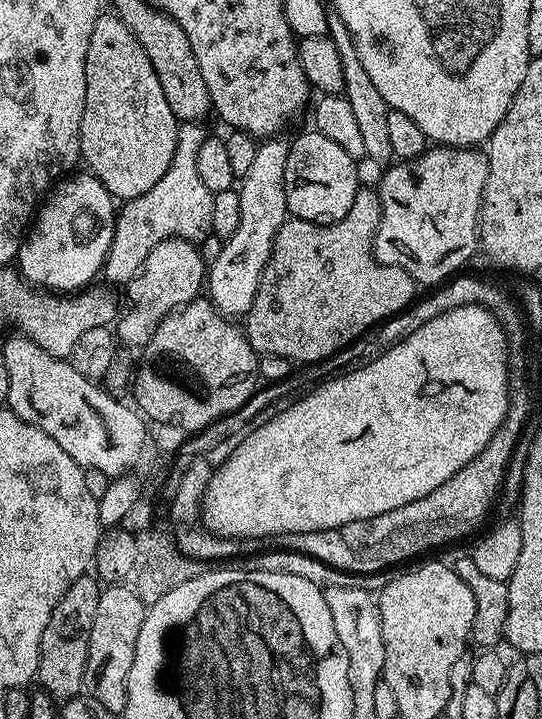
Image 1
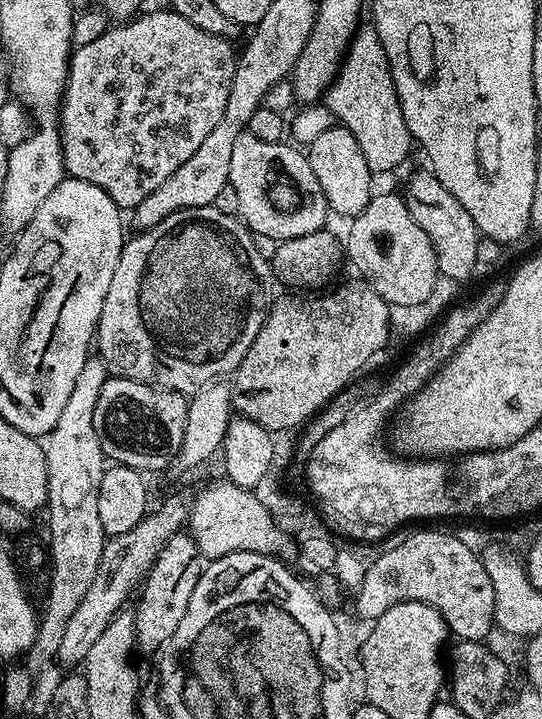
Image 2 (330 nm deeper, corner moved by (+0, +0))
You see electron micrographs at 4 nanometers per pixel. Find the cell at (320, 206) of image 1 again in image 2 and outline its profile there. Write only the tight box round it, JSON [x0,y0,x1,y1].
[306,126,374,218]

